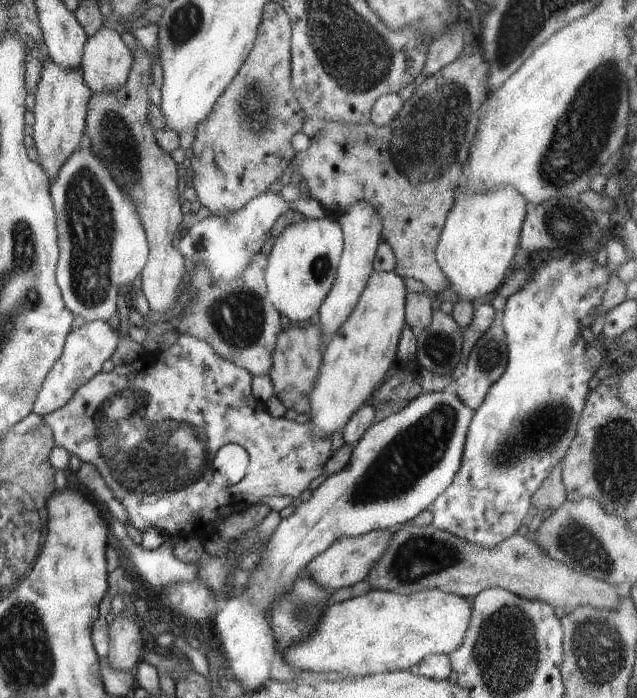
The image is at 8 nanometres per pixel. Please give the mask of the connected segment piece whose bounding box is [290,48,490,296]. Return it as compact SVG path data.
M475 48L470 51L465 51L457 60L454 60L454 62L448 64L448 66L442 68L439 72L426 78L424 83L414 91L412 97L408 98L406 102L403 102L402 109L398 112L394 121L391 121L388 125L385 125L384 127L376 127L372 122L368 122L366 125L333 123L322 133L319 133L314 139L311 139L311 144L308 150L296 153L294 159L290 162L292 171L300 174L304 182L308 185L310 197L318 201L324 211L327 211L330 215L338 217L342 216L342 212L348 209L351 205L354 205L358 200L371 205L381 219L381 243L388 244L395 259L395 268L393 269L393 272L402 279L413 278L418 282L422 282L422 284L426 286L428 293L432 296L444 291L449 286L435 260L435 251L443 227L445 226L446 218L453 208L455 197L459 190L462 170L464 164L466 164L466 160L468 160L469 151L477 130L481 112L480 108L482 107L484 100L489 96L489 90L487 89L489 71L489 63L485 60L484 56L480 54L480 51Z

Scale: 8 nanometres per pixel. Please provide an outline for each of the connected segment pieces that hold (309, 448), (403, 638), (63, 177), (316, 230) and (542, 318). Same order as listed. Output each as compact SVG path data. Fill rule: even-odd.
M182 335L179 340L170 348L160 352L144 352L130 364L115 366L110 372L98 372L87 384L80 386L74 397L66 402L62 408L45 415L44 423L51 431L54 445L64 448L70 455L77 456L82 463L92 464L102 476L107 488L113 493L115 500L118 500L127 513L130 523L139 531L145 532L150 528L158 528L158 532L165 534L174 540L185 537L206 536L210 528L216 527L224 516L234 513L246 512L249 508L254 508L259 498L278 495L294 498L299 501L300 495L309 488L312 481L325 472L325 465L332 456L332 444L330 439L314 439L309 434L309 424L298 424L286 418L273 418L267 410L265 402L254 397L251 392L253 377L241 367L222 359L218 354L202 340L189 335ZM226 444L242 446L249 455L249 470L244 480L239 484L221 487L214 479L214 458L218 450Z
M437 589L422 590L412 595L372 590L364 596L328 606L312 636L306 642L290 646L290 650L282 654L282 659L294 673L306 671L358 680L367 675L391 671L414 671L427 655L448 656L456 650L464 641L470 620L470 600Z
M88 142L80 145L77 152L62 166L58 172L57 178L52 181L50 185L51 200L55 211L56 227L57 227L57 240L59 247L59 260L55 269L56 285L59 287L63 302L66 309L73 315L73 317L80 317L82 321L90 323L91 321L107 321L114 317L118 308L118 293L122 287L131 287L132 282L141 275L142 270L146 267L149 258L149 245L147 237L145 236L139 215L135 207L129 202L129 199L120 191L120 188L115 184L113 176L106 171L105 165L100 163L95 154L92 155L89 150Z
M328 216L320 220L305 218L286 228L276 238L264 272L266 295L272 307L281 316L300 322L300 325L315 319L334 285L343 247L340 224Z
M568 255L560 260L546 260L534 274L536 276L526 286L507 298L501 321L507 343L506 371L473 414L462 463L454 481L430 506L437 530L486 549L498 547L517 534L527 513L532 511L531 497L568 451L595 382L596 370L608 358L602 346L588 344L581 336L581 330L590 328L594 322L592 314L603 300L610 277L608 268L598 264L595 256L575 258Z

